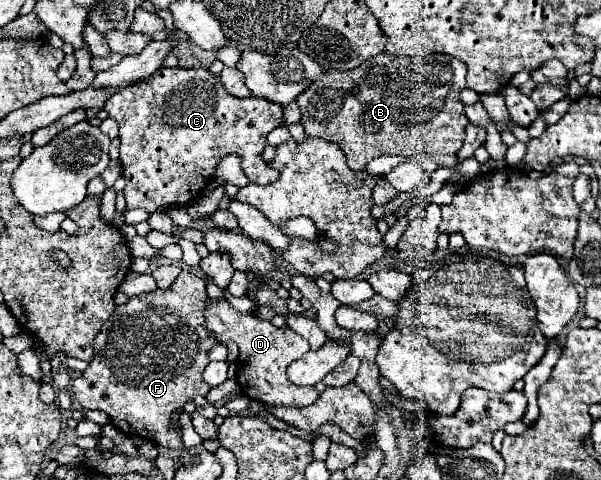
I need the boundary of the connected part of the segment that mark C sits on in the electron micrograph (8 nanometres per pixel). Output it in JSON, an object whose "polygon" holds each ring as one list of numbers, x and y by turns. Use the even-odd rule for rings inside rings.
{"polygon":[[160,67,160,71,156,71,156,75,152,75,148,81,124,87,114,93,106,101,106,111,118,121,120,127,120,163,122,175,126,179,124,197,128,209,142,207,148,213,156,213,164,205,190,205,196,195,200,195,206,181,214,177,220,159,226,155,236,155,240,159,240,167,250,183,268,185,278,179,278,171,262,159,262,149,266,147,266,135,282,125,284,107,280,107,280,103,268,103,268,99,254,99,252,95,236,99,224,91,220,75,214,75,208,69]]}

